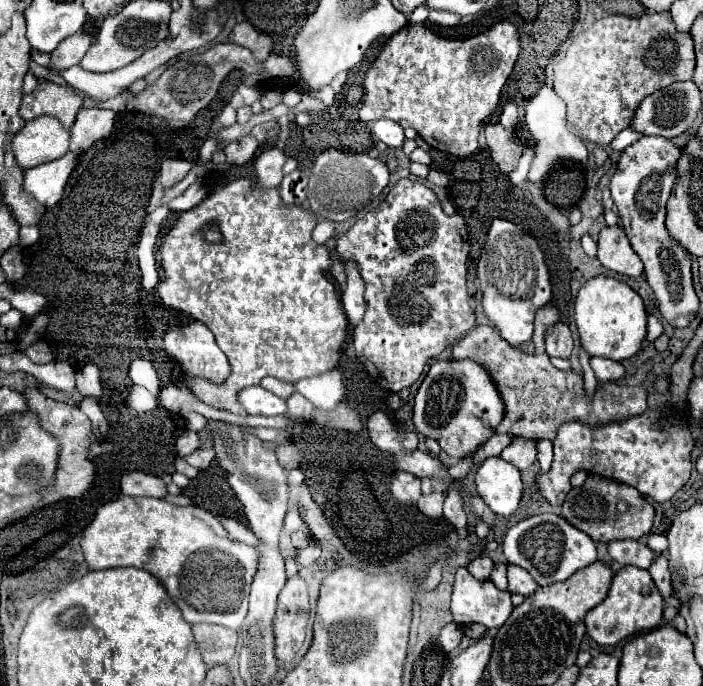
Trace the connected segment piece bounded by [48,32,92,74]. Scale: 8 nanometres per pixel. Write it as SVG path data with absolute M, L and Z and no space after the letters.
M78 32L76 36L70 36L64 40L52 54L50 54L50 66L48 70L54 74L60 74L62 70L68 70L74 64L80 64L82 56L92 44L92 36L86 32Z

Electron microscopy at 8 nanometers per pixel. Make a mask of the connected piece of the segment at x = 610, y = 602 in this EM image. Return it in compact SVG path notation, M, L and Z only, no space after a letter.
M624 566L620 572L614 574L606 600L602 600L596 608L592 608L586 614L586 628L590 638L596 640L598 644L614 646L626 638L658 628L662 624L662 612L664 612L664 600L654 580L650 578L648 570L636 566Z

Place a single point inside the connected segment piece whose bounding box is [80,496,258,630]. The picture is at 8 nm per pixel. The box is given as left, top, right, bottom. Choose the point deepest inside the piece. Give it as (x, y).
(163, 539)

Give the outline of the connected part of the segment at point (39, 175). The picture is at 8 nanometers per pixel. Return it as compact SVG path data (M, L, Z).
M66 152L64 164L62 160L52 160L26 170L23 173L22 188L26 194L36 198L40 206L54 208L60 202L68 176L72 174L76 164L78 164L78 156Z

